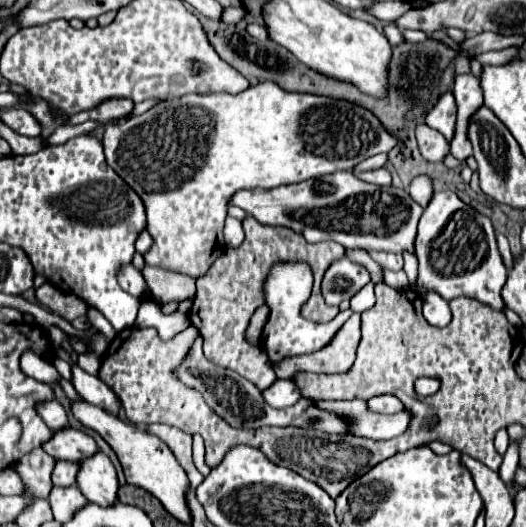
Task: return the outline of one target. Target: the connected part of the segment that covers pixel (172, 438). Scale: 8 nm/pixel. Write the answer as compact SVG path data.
M161 423L147 425L145 429L151 435L157 435L163 443L167 443L167 447L173 451L175 459L179 461L179 465L185 469L189 483L191 483L191 489L195 489L203 481L203 475L195 469L193 459L191 459L191 435L183 433L181 429L171 427L171 425L161 425Z

